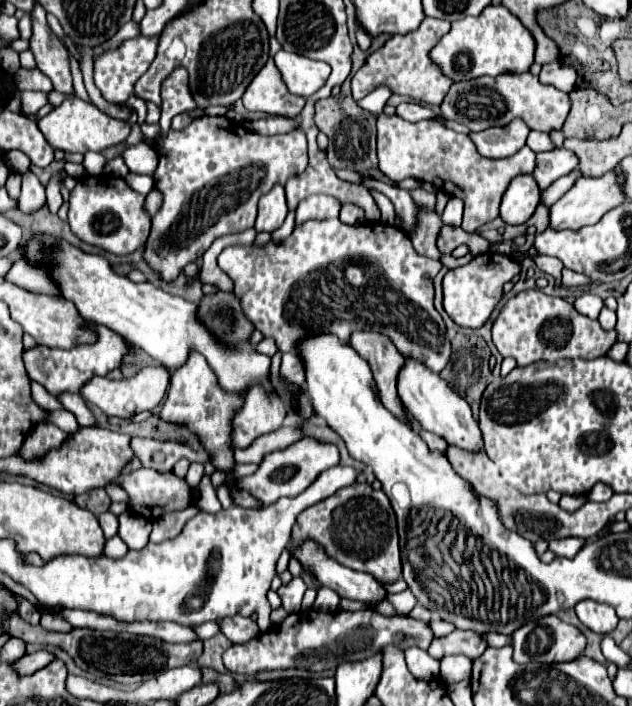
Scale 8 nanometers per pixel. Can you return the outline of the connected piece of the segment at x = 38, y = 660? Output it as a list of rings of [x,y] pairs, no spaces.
[[[39,650],[39,652],[27,654],[27,656],[23,656],[21,660],[17,660],[17,662],[15,662],[15,668],[19,670],[19,674],[35,674],[35,670],[45,668],[51,660],[55,660],[55,656],[53,656],[51,652]]]

